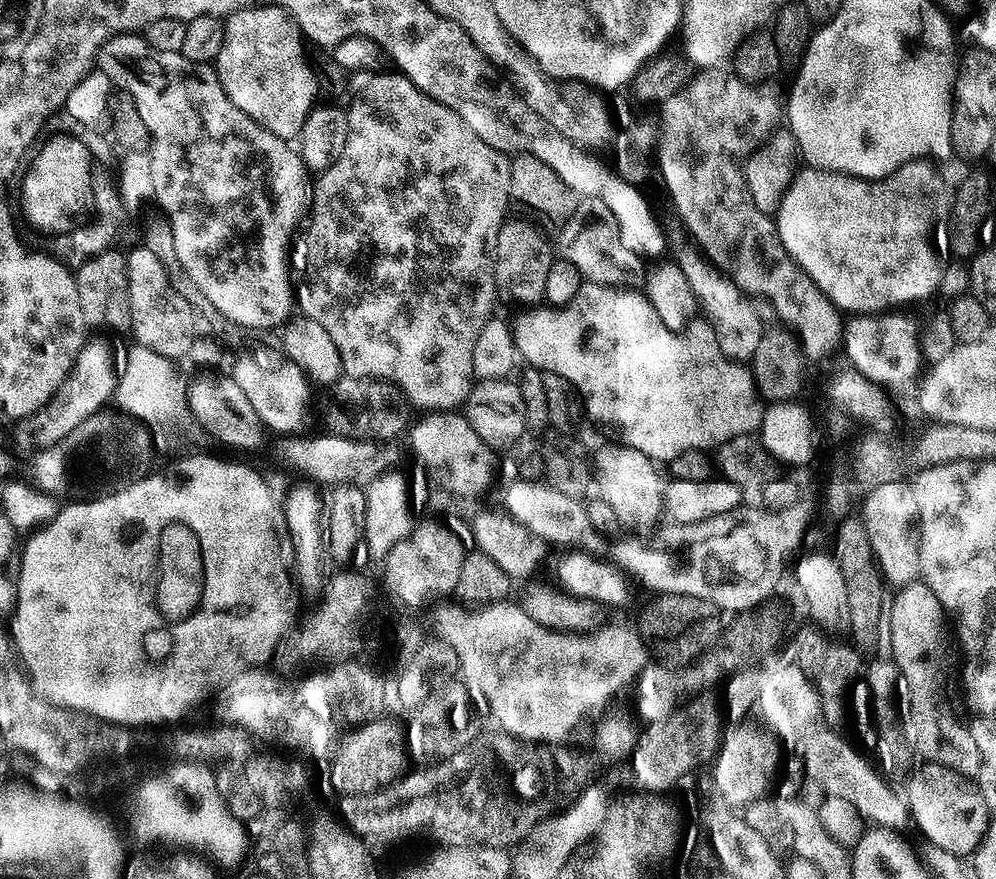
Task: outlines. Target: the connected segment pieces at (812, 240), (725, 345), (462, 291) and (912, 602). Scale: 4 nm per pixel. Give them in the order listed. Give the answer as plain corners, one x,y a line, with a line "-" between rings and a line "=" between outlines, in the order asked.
927,159
910,160
898,170
894,170
882,180
864,180
861,176
847,176
845,172
828,172
824,168
801,167
796,173
796,177
790,182
790,186
780,208
774,213
778,238
782,238
782,246
790,254
790,258
826,294
826,298
831,304
844,314
880,314
885,310
892,310
895,304
910,304
914,300
924,300
927,296
937,295
940,283
943,280
944,267
946,265
946,245
950,240
949,220
952,214
953,193
948,192
948,184
944,181
944,176
935,168
935,163
=
695,247
692,248
678,249
674,261
685,274
686,282
693,291
703,319
707,320
714,330
722,354
726,354
732,360
751,361
766,326
758,318
758,314
754,314
752,300
740,291
740,287
729,276
724,275
707,256
701,254
=
381,70
369,75
368,80
356,92
352,105
347,105
348,137
342,158
330,166
330,170
315,177
310,192
310,219
308,224
308,268
320,289
316,296
312,292
299,293
298,308
303,315
314,318
330,334
338,354
342,358
345,377
385,380
399,388
405,401
420,410
456,410
467,400
474,387
472,363
474,362
474,342
482,326
493,315
492,303
496,300
498,285
492,272
493,253
490,246
495,245
498,230
509,215
510,205
510,160
507,155
482,142
466,122
454,110
442,106
430,98
414,82
410,82
399,71
=
919,583
903,585
902,590
896,597
891,597
886,608
886,644
892,647
890,659
896,665
899,679
908,687
908,705
903,705
902,731
906,742
915,750
917,757
927,763
938,763
949,767
950,770
960,772
961,775
969,778
975,777
979,768
980,755
977,747
974,746
974,738
968,732
967,723
963,719
952,713
952,708
948,705
948,700
944,697
944,692
940,689
940,671
944,668
944,624
946,628
946,613
944,607
934,598
934,594
927,590
922,590

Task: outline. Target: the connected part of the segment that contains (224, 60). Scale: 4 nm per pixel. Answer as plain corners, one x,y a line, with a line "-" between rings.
268,2
259,8
238,10
224,20
224,37
214,61
216,73
230,102
234,102
234,106
238,106
242,114
250,114
250,118
270,130
270,134
289,142
299,137
302,122
306,122
313,110
312,99
318,96
314,70
308,64
303,43
305,41
296,21
283,8
275,8

